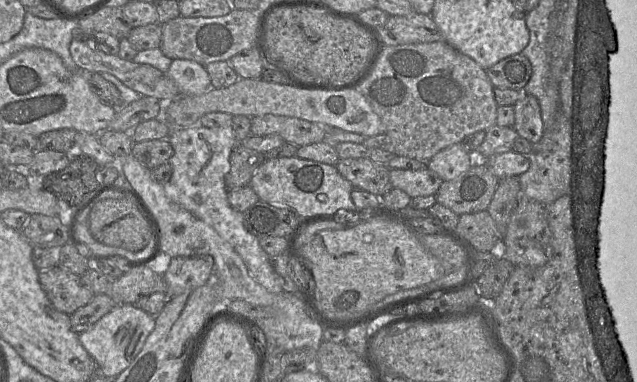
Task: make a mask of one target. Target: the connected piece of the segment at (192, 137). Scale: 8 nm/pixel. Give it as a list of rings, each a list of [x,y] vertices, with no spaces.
[[[193,125],[172,130],[170,126],[168,141],[174,154],[169,159],[172,176],[163,184],[166,196],[213,227],[243,259],[250,276],[256,282],[271,293],[282,292],[272,271],[271,257],[260,246],[259,238],[245,228],[243,213],[233,209],[228,201],[225,175],[230,170],[230,154],[237,143],[232,126]]]

